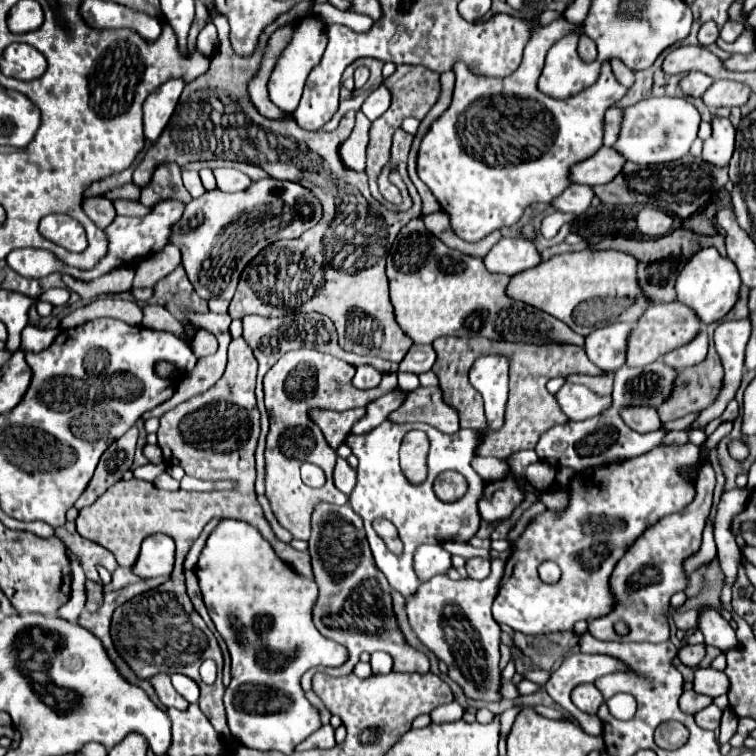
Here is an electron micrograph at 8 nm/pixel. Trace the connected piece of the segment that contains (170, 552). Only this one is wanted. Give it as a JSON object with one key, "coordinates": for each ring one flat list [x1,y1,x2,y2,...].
{"coordinates":[[151,535,141,545,141,553,133,567,133,573,141,579,171,575,173,557,175,557,173,539,165,535]]}

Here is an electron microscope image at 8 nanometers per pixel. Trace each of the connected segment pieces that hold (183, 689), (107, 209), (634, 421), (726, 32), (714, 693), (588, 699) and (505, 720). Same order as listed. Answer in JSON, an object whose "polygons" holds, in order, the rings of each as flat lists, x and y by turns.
{"polygons":[[[171,675,173,687,189,701,189,703,197,703,199,699,199,687,197,683,193,683,193,679,185,677,185,675]],[[91,197,85,199,85,213,87,217,99,227,105,229,109,226,116,217,116,210,113,203,105,197]],[[635,405,623,407,623,409,621,409,621,419,623,419,631,429,635,429,635,431,639,431,639,433,653,431,653,429,659,429,659,427,661,427,657,409,653,409,653,407,635,407]],[[728,20,720,32,721,39,725,39,727,43,733,43,745,30,744,25,740,22]],[[697,667,695,669,695,679,693,679,693,689,697,693,703,693,703,695,709,695,709,697,719,697,721,693,727,693,729,689,729,679,723,671,717,671,717,669,701,669]],[[583,683,583,685,577,685,571,693,571,701,585,713,591,713,595,715,599,705,603,703,603,697,599,693,599,689,593,685,593,683]],[[515,705,515,707,509,707,507,711,503,711,503,713,501,713,501,735,505,735,505,733,511,729,513,721,515,721,515,717,519,715,519,711,521,711,521,709,523,709,521,705]]]}

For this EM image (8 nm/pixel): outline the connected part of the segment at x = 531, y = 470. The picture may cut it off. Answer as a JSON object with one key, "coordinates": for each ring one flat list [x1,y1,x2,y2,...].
{"coordinates":[[537,461,527,467,527,481,539,491,547,491,549,485,555,481,555,473,557,469,553,469,549,463]]}

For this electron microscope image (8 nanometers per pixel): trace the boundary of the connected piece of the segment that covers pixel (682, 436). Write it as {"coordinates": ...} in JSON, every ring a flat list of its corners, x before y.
{"coordinates":[[671,431,663,437,663,445,681,445,681,443,687,443,687,433,685,431]]}

